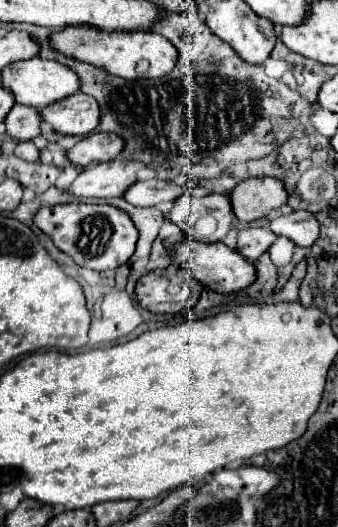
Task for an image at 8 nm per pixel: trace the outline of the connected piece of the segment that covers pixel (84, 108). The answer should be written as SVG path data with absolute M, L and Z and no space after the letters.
M86 93L70 95L60 103L52 103L52 107L44 107L42 119L50 123L58 133L64 135L88 135L92 133L102 119L100 105Z

